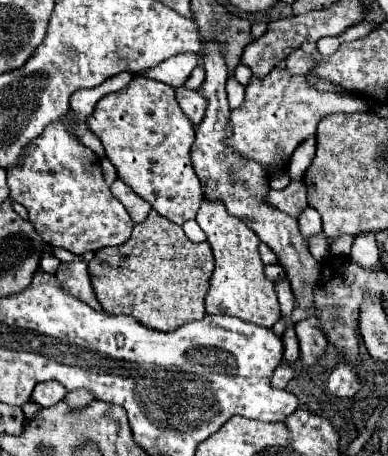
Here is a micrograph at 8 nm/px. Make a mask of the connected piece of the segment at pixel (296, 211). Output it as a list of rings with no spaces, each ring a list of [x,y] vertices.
[[[291,181],[289,187],[283,189],[283,191],[269,189],[265,203],[271,203],[275,209],[279,209],[283,213],[299,217],[303,213],[303,209],[307,207],[305,185],[301,181]]]

